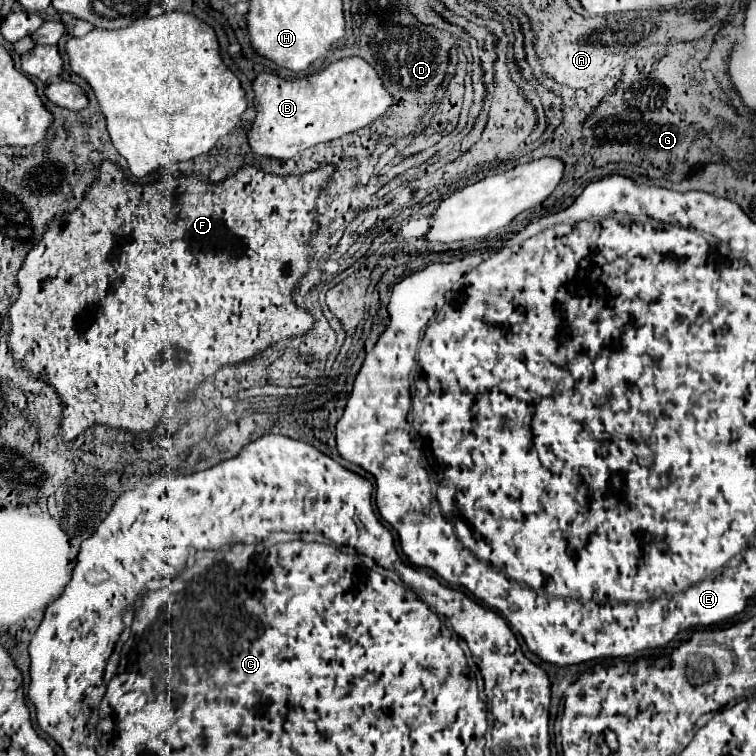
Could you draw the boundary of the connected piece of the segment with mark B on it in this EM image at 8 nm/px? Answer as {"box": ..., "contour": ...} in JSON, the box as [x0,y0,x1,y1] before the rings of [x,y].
{"box":[249,56,393,158],"contour":[[[351,56],[333,62],[315,80],[283,80],[277,74],[261,72],[253,82],[257,116],[249,130],[249,144],[255,154],[291,158],[319,142],[329,142],[373,124],[393,104],[381,76],[363,58]]]}

